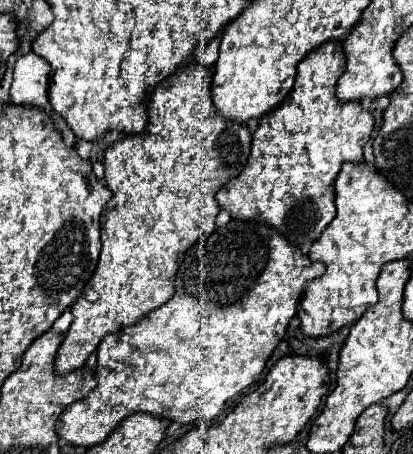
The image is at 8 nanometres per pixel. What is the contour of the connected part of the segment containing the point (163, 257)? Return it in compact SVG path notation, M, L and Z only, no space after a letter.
M188 62L184 66L178 68L178 72L174 72L170 78L162 80L152 96L150 96L150 102L148 102L148 124L144 126L142 134L128 134L124 136L120 142L112 144L106 154L104 154L104 168L106 168L106 186L112 190L112 200L106 204L104 212L102 212L102 218L100 218L100 226L102 226L102 250L100 250L100 260L98 260L98 266L94 270L94 276L90 278L90 282L87 282L83 289L82 296L70 306L70 312L74 316L74 322L70 324L66 336L64 336L64 342L60 344L58 348L58 354L56 354L56 362L54 362L54 374L56 376L66 376L74 370L80 370L88 356L92 352L96 352L98 344L104 340L106 334L116 334L118 330L122 328L128 328L128 326L134 326L136 322L140 322L140 318L148 316L152 310L160 308L168 298L172 298L174 294L174 278L176 278L176 272L178 272L178 266L182 264L182 258L184 258L184 252L194 246L196 242L208 238L210 234L216 230L216 216L218 216L218 204L214 200L216 192L232 180L232 176L238 176L244 166L246 166L246 160L250 156L250 140L252 140L252 134L248 130L248 126L234 126L234 122L222 122L222 118L218 118L218 114L214 114L214 106L210 102L210 78L212 78L212 72L198 66L196 62Z

